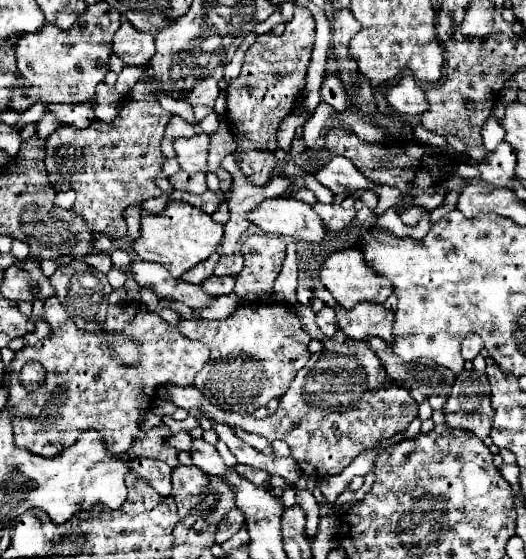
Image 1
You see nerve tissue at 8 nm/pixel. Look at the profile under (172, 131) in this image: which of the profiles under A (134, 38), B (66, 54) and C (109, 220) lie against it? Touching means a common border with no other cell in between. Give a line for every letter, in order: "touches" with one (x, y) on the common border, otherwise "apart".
A: apart
B: apart
C: touches (162, 138)

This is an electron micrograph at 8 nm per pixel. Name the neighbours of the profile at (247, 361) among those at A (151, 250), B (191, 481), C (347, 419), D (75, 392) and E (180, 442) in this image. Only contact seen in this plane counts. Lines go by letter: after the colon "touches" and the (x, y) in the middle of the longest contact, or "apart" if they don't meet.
A: apart
B: apart
C: touches (218, 406)
D: touches (203, 344)
E: apart

